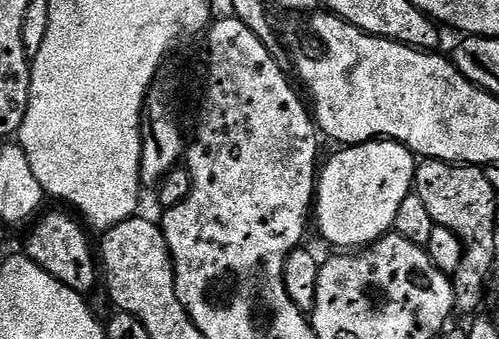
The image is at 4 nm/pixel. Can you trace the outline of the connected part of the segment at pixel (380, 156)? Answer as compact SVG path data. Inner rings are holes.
M383 137L370 143L348 145L337 151L340 152L330 156L328 164L325 167L323 164L318 171L314 196L314 227L316 223L321 237L326 242L333 243L336 249L363 249L377 243L382 236L393 230L398 208L408 195L413 194L418 159L409 147Z

